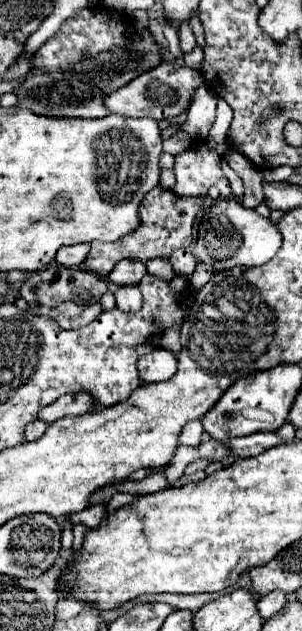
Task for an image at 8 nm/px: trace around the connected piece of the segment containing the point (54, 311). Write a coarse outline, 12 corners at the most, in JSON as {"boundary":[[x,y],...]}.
{"boundary":[[49,265],[21,297],[37,315],[79,329],[103,311],[105,279]]}

